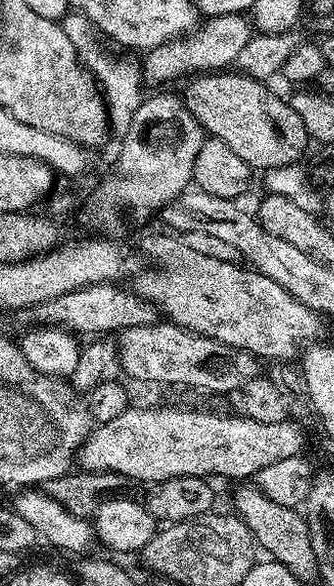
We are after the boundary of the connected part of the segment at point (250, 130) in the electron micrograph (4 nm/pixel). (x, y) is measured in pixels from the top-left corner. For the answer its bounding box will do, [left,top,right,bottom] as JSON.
[185,72,308,172]

